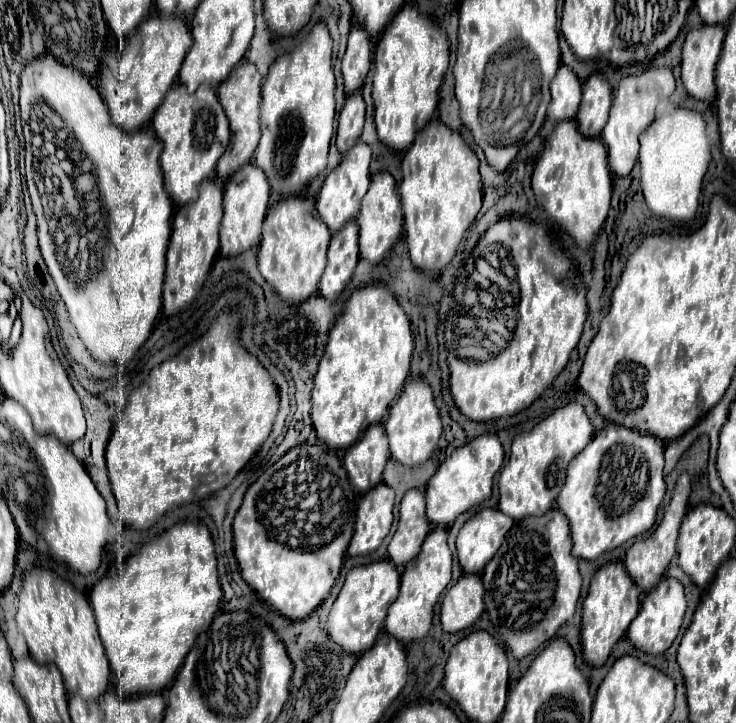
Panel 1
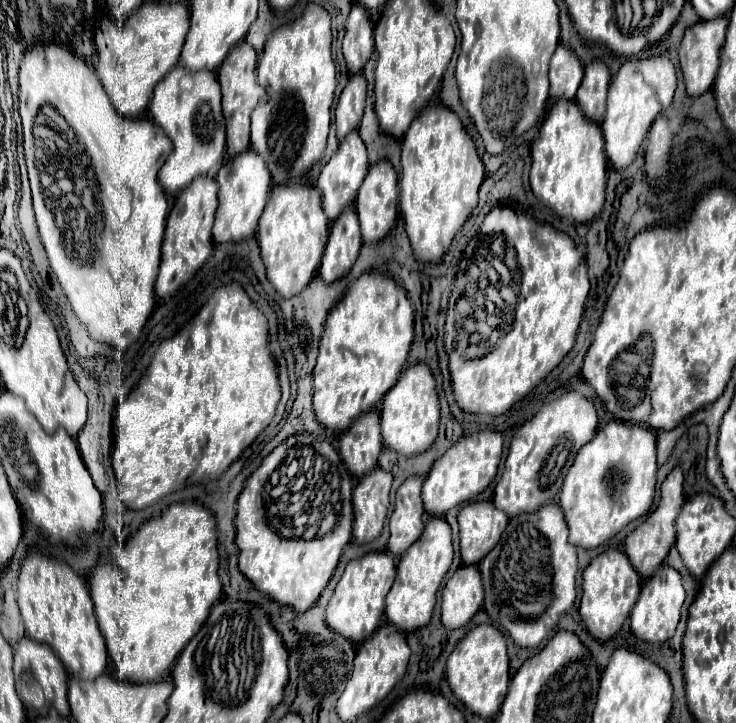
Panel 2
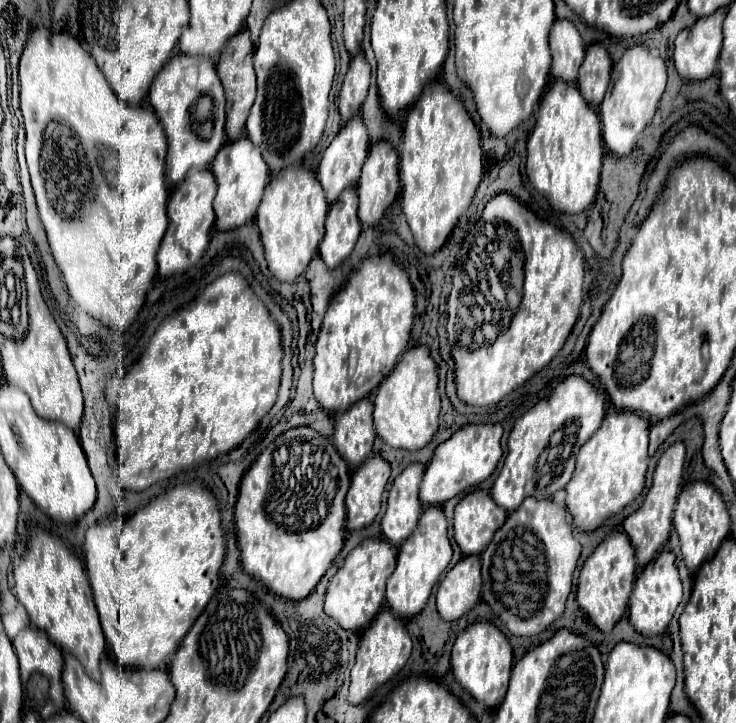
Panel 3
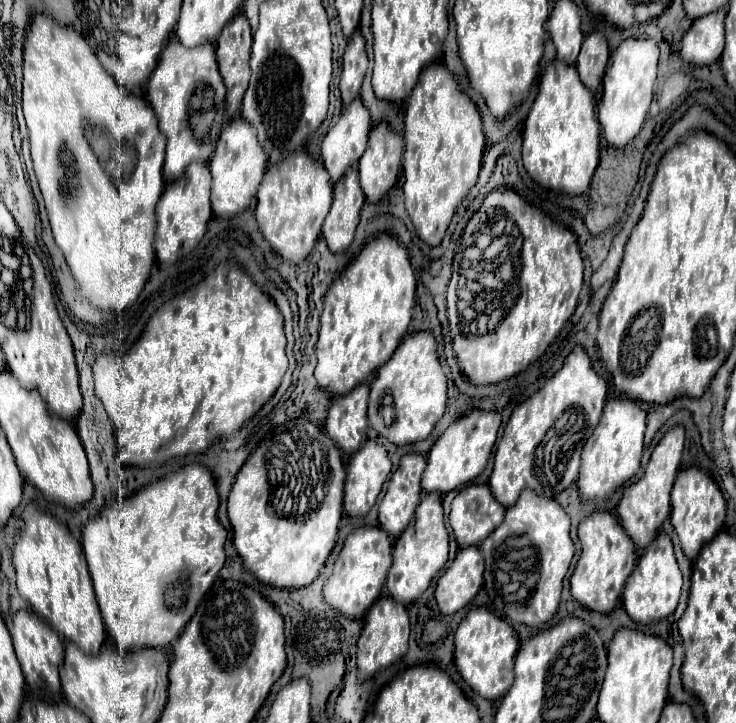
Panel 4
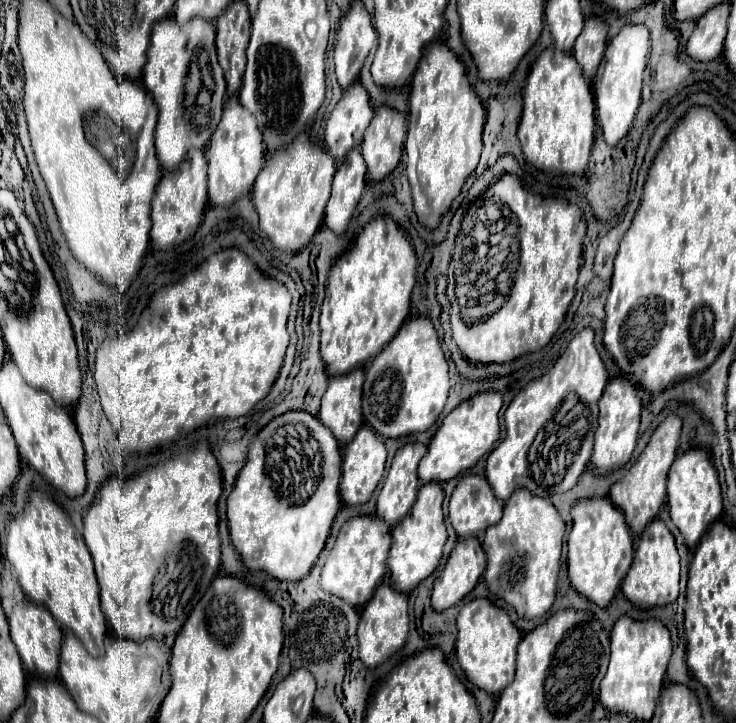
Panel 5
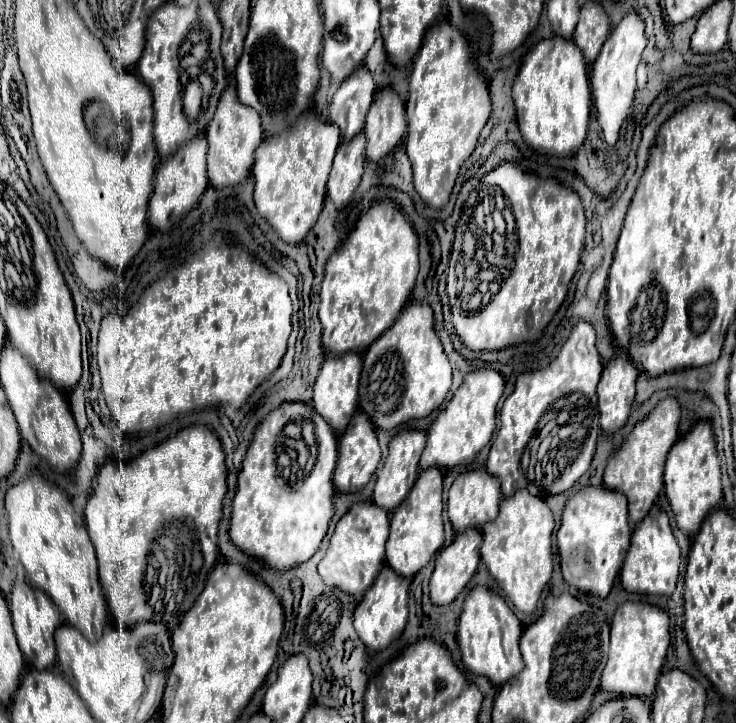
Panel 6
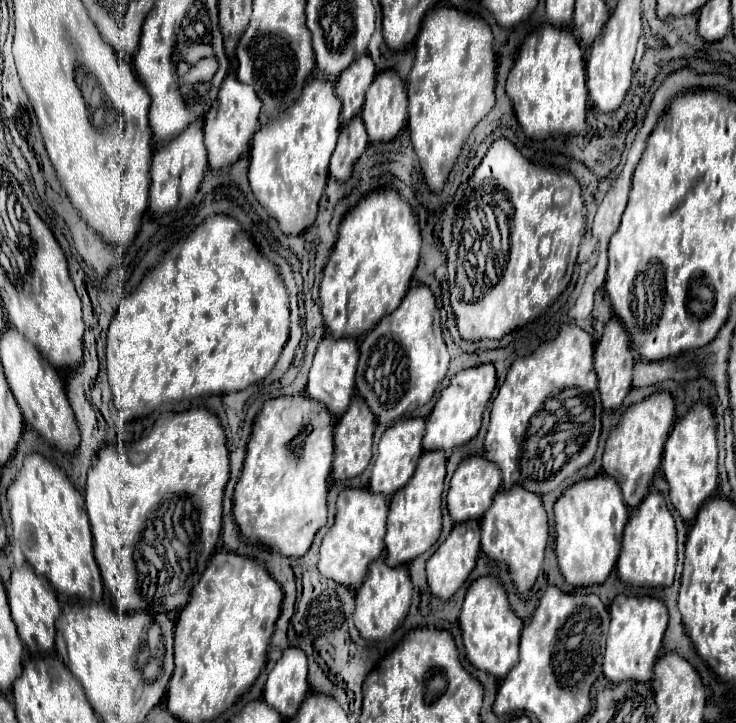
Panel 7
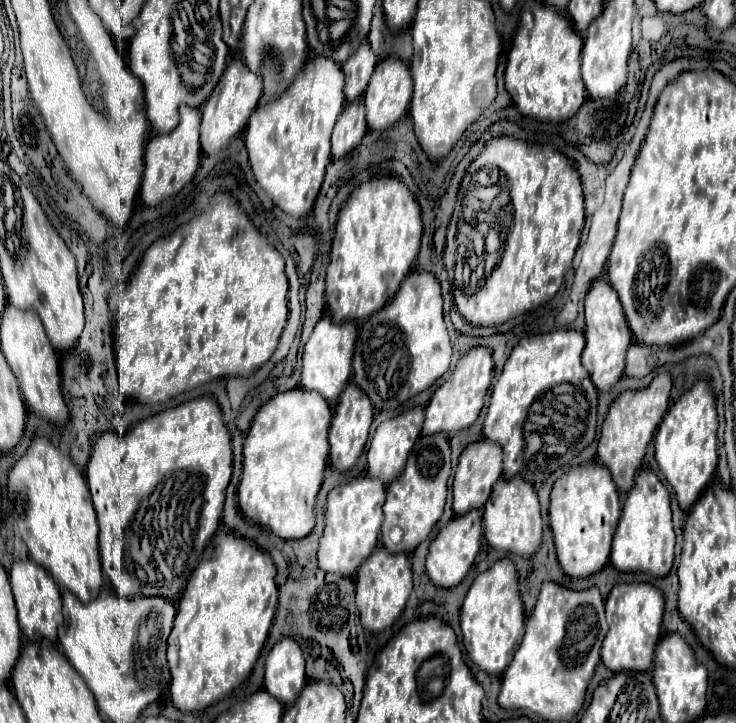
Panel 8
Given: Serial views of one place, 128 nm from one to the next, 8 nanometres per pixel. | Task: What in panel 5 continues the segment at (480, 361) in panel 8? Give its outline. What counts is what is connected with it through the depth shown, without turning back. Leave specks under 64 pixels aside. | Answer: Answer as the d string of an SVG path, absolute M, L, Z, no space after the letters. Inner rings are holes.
M496 390L478 392L454 408L436 430L428 444L428 452L418 466L418 476L422 482L446 482L464 470L470 470L486 452L492 450L494 442L500 438L498 412L502 408L502 394Z

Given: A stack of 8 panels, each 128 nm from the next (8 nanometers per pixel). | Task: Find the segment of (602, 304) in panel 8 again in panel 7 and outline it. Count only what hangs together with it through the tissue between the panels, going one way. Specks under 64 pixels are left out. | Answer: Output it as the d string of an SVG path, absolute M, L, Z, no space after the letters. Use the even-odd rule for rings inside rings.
M612 316L606 324L604 324L604 332L602 338L598 340L596 348L594 348L594 370L598 376L598 388L600 388L600 398L602 398L602 406L606 410L614 410L622 404L626 392L632 386L632 364L634 364L634 354L630 348L630 336L624 330L622 322Z

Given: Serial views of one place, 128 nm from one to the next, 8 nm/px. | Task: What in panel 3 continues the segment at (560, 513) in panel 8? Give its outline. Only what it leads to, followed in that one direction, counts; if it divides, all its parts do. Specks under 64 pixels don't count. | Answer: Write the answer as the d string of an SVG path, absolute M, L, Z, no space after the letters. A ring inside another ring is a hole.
M614 530L604 536L604 540L596 546L596 550L584 562L578 576L576 602L592 620L592 624L602 632L610 632L614 624L624 616L628 606L628 596L632 592L632 584L636 578L636 570L638 570L636 554L628 536Z

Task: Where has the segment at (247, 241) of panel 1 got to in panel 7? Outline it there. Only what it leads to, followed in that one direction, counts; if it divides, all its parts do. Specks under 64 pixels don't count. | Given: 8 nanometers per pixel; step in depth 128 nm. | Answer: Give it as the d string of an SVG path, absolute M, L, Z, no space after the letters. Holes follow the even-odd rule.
M228 74L224 82L220 84L220 92L208 114L204 116L204 138L206 138L206 150L208 150L208 162L214 170L224 170L230 164L234 164L244 152L250 148L252 132L256 132L258 116L260 116L262 102L256 96L252 86L246 86L238 82L236 74Z

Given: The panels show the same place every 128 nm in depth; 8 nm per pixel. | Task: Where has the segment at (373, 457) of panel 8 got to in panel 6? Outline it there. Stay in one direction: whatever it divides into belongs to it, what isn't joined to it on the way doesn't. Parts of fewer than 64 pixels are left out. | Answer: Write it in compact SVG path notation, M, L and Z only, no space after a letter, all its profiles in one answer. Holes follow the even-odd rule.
M408 428L408 430L400 430L388 444L388 456L384 460L384 466L376 472L376 486L374 486L374 502L382 508L386 508L388 512L392 512L402 500L404 496L410 492L416 476L418 476L418 460L420 454L426 446L426 432L420 428Z

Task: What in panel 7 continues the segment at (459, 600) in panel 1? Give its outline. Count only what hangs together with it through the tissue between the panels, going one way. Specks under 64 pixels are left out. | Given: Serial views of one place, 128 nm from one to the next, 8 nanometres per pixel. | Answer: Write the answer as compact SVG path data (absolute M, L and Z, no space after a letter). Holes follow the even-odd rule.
M466 520L452 528L448 538L440 544L440 548L426 562L426 576L430 592L442 600L448 600L468 578L472 568L476 566L476 558L480 552L480 522Z

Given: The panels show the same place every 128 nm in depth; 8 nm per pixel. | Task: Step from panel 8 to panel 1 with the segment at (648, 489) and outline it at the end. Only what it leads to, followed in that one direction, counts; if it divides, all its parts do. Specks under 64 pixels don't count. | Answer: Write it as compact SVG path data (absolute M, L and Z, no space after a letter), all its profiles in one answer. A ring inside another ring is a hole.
M662 578L658 582L656 588L652 588L646 598L640 604L640 612L638 616L632 620L630 628L628 628L628 638L630 642L640 648L642 652L648 654L662 654L670 648L670 644L674 642L674 638L678 636L678 630L682 626L682 618L686 612L686 602L684 602L684 586L676 580L676 578Z

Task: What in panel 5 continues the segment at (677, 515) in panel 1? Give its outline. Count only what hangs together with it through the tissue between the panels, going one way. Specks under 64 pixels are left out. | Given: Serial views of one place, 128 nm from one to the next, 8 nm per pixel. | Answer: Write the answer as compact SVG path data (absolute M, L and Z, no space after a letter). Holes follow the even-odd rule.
M668 412L664 422L660 422L658 428L652 432L652 436L650 436L646 448L642 450L642 454L638 456L638 460L626 470L624 478L620 478L610 488L610 500L624 512L626 522L634 536L640 536L640 530L644 530L648 520L654 520L658 516L658 510L666 500L666 476L668 476L670 464L676 458L680 428L682 428L682 420L674 412Z

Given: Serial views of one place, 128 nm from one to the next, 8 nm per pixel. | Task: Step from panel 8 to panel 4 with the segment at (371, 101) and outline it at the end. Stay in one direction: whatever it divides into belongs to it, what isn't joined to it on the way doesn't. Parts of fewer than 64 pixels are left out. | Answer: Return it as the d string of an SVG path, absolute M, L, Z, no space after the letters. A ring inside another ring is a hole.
M378 122L368 138L364 156L360 158L360 186L368 202L378 202L396 182L404 156L404 140L388 122Z

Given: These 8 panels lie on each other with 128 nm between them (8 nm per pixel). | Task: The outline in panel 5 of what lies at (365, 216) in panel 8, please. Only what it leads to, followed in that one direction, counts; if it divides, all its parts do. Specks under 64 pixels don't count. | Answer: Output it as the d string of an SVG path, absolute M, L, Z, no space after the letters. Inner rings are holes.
M392 216L372 218L354 246L334 260L320 310L320 356L330 376L362 368L400 330L410 312L416 264L412 244Z

